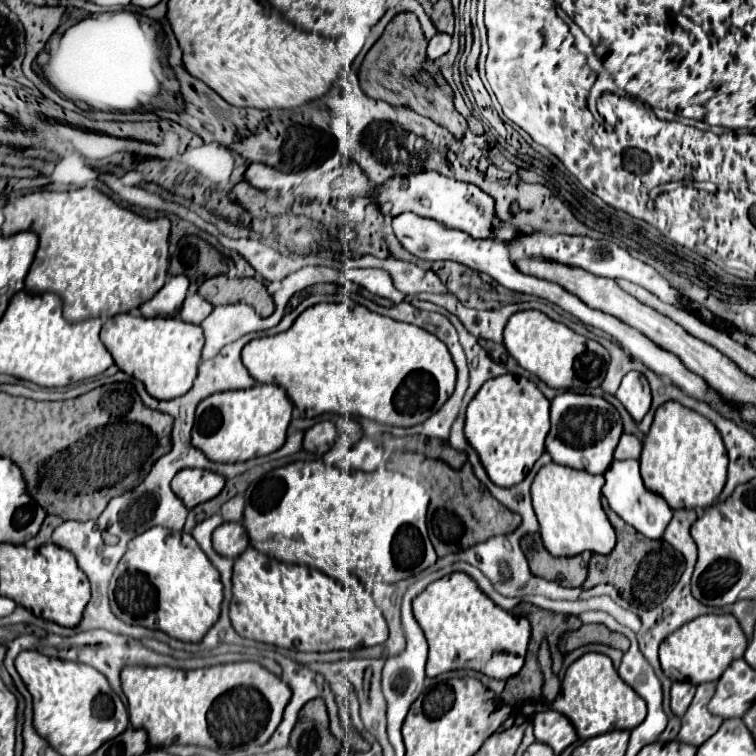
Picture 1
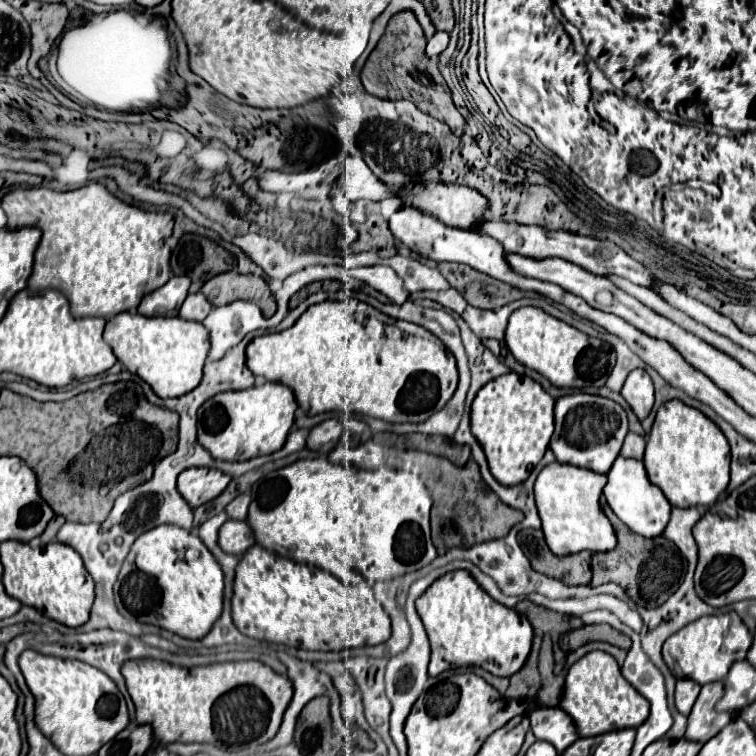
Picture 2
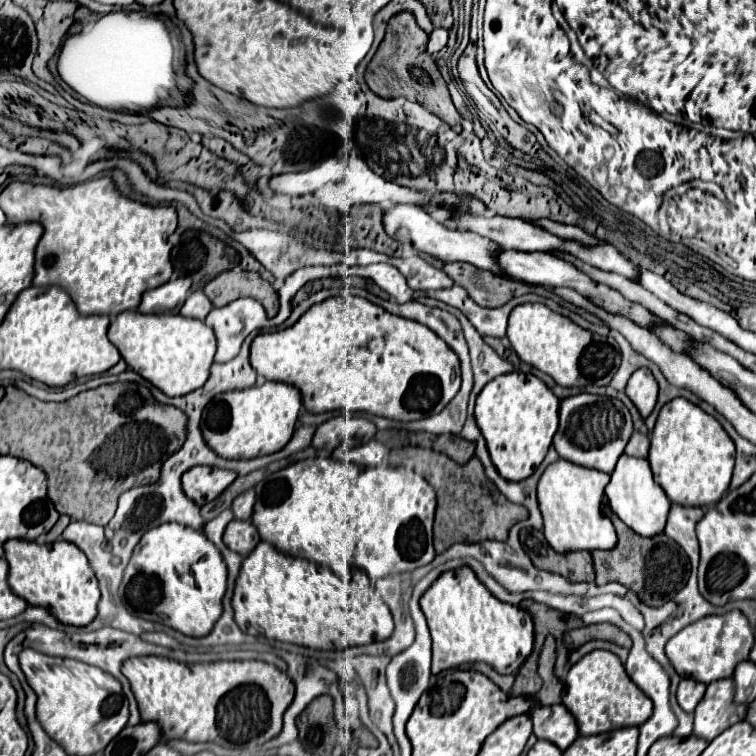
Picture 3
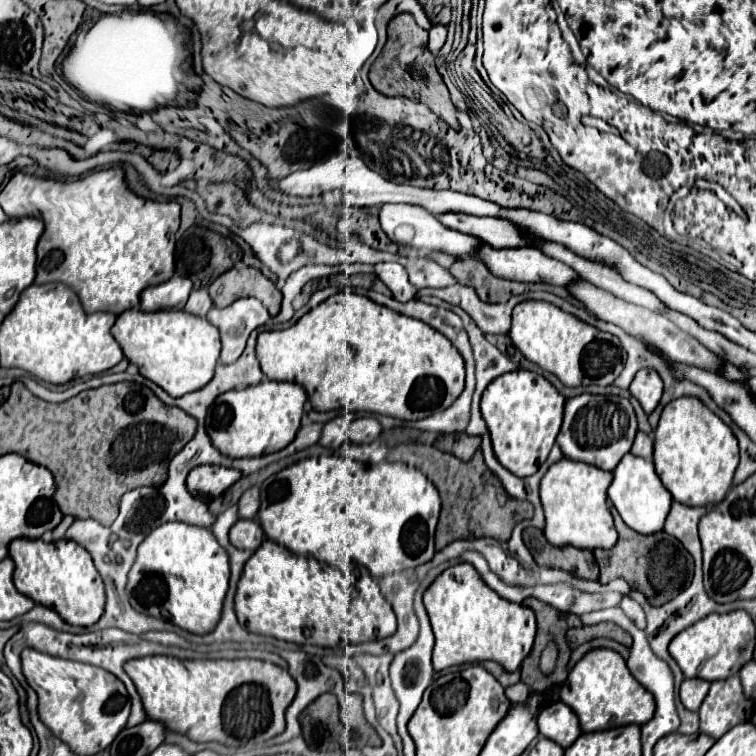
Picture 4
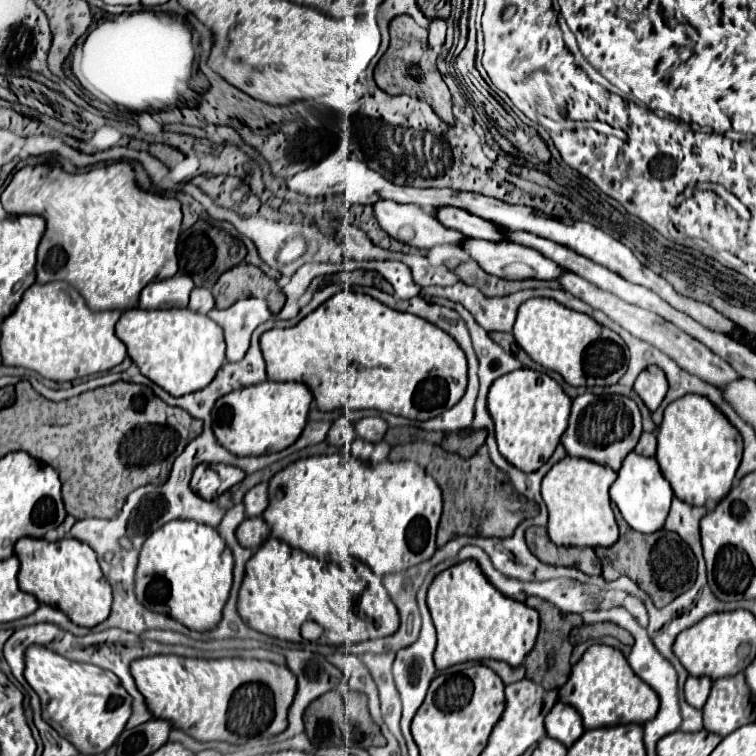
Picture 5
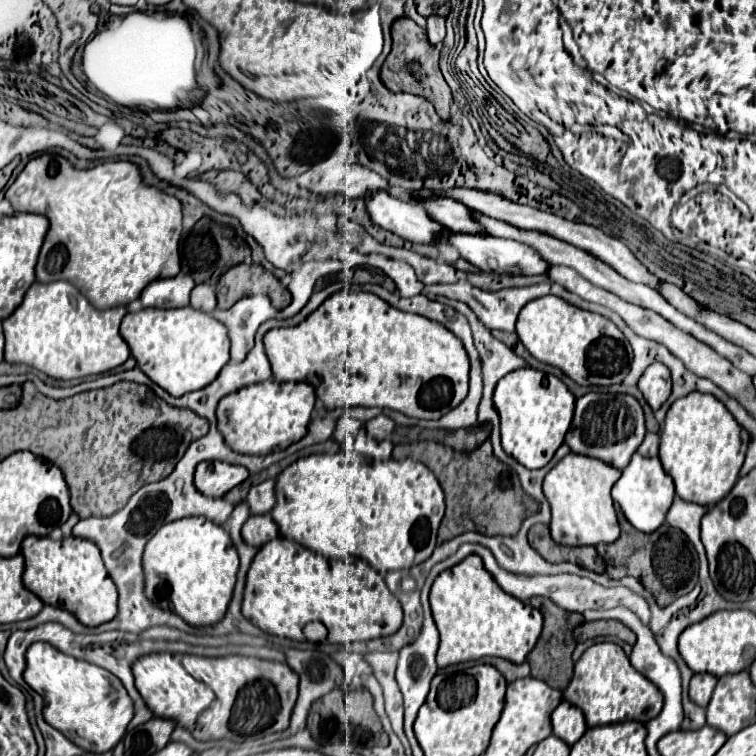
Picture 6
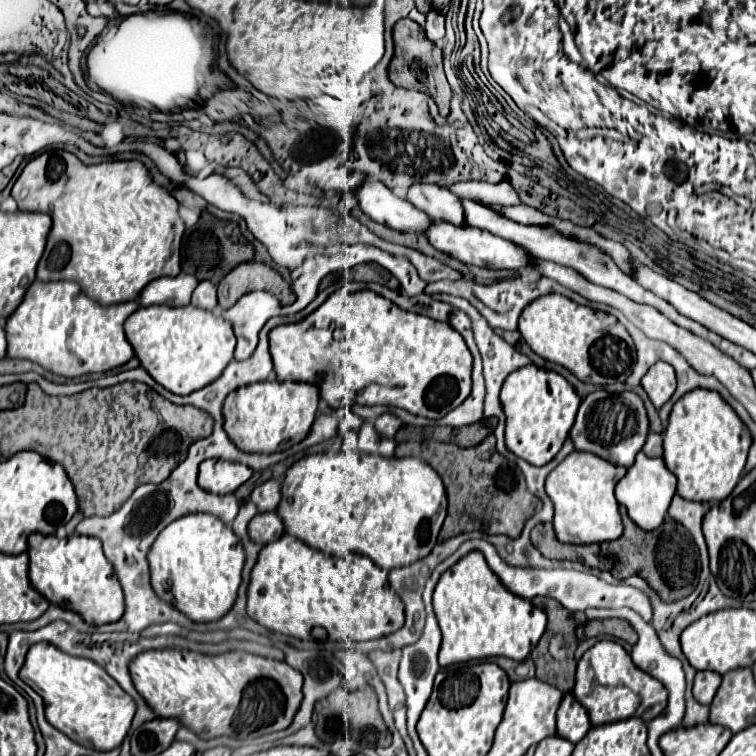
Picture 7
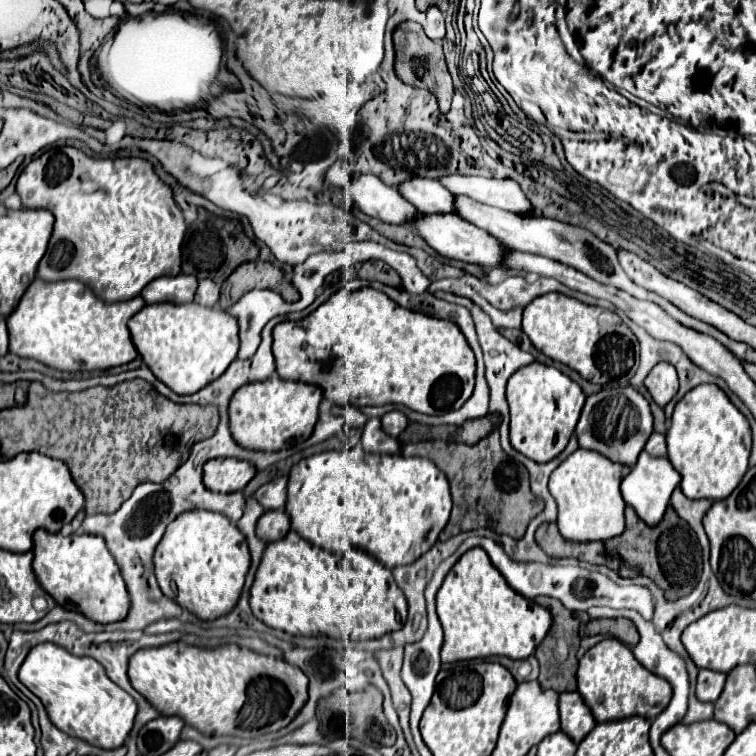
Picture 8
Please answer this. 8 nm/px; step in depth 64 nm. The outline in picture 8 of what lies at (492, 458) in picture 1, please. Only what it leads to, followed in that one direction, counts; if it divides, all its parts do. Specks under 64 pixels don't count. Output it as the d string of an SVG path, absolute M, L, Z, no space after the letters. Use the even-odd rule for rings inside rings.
M532 362L510 376L506 398L510 406L510 444L536 462L548 462L566 448L574 434L586 394L572 378L554 366Z

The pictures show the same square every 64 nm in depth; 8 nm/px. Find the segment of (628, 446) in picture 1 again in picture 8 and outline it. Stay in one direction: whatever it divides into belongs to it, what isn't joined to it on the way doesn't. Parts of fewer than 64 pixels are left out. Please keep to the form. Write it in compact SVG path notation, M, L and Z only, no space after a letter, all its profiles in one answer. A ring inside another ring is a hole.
M654 432L654 434L650 436L650 440L646 442L644 450L646 450L650 456L666 456L666 436Z

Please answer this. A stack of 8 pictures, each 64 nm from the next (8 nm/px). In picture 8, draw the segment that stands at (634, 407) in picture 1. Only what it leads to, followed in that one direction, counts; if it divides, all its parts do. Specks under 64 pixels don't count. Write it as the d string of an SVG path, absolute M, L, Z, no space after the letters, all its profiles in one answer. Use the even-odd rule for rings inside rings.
M658 362L644 380L648 392L652 394L654 402L666 406L678 392L678 374L676 368L668 362Z

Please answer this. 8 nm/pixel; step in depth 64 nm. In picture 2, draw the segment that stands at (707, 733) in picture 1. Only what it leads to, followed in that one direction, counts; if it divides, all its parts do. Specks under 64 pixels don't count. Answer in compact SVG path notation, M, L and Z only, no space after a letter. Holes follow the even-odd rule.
M712 682L702 686L702 692L688 716L688 740L704 744L738 716L738 712L716 712L714 706L720 696L724 696L724 682Z

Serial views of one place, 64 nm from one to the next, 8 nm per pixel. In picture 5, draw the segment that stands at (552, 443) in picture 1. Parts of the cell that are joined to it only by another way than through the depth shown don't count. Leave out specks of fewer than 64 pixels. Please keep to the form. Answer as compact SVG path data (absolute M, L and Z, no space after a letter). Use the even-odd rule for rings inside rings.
M582 394L572 400L570 424L562 436L562 444L570 456L588 458L592 462L620 470L624 458L634 450L642 436L642 418L636 402L622 394L596 396Z

